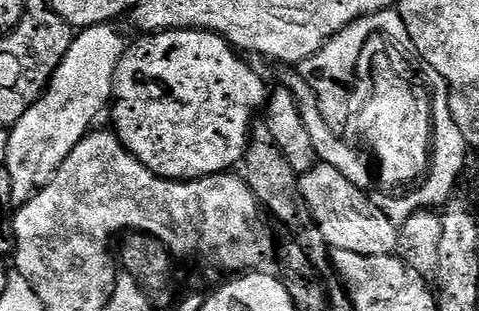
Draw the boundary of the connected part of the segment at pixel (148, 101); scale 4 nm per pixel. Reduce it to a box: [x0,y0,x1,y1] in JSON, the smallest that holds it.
[113,29,269,181]

